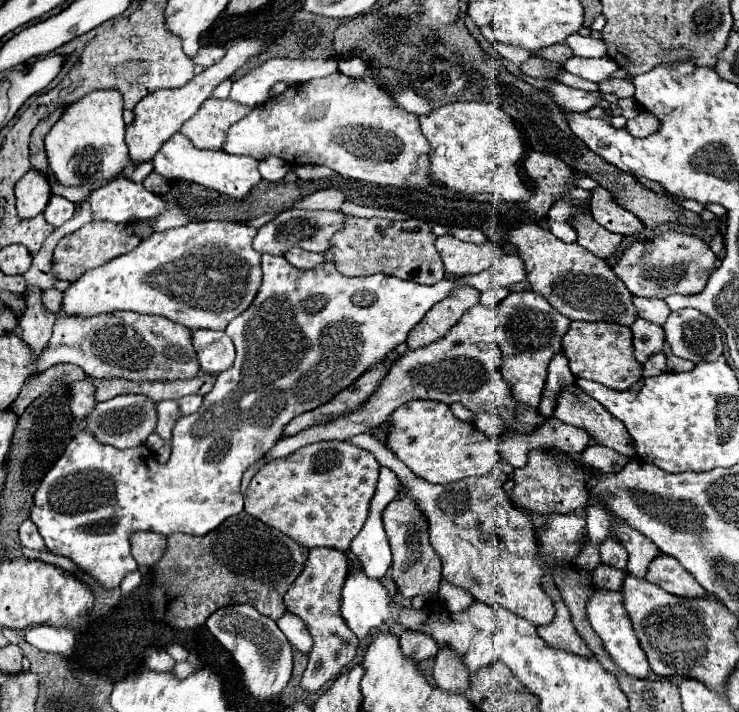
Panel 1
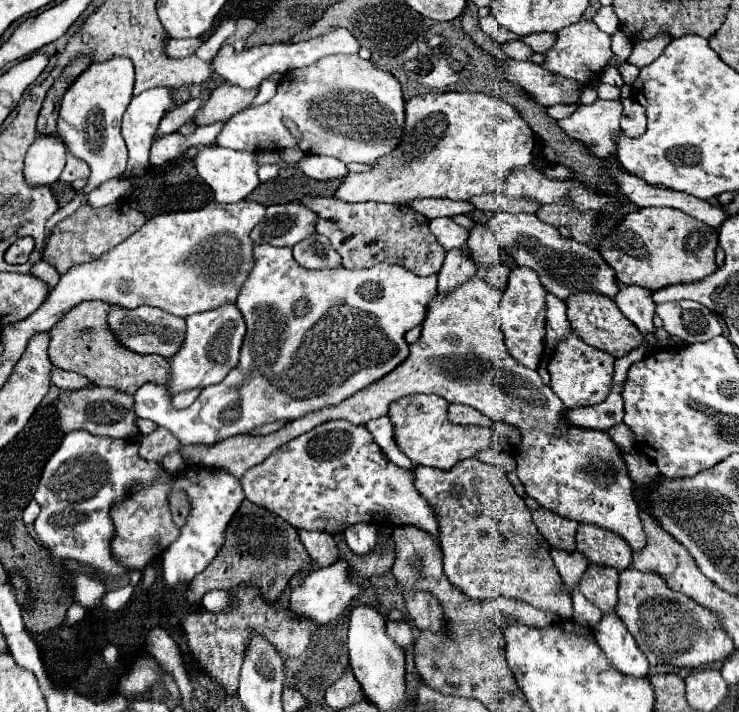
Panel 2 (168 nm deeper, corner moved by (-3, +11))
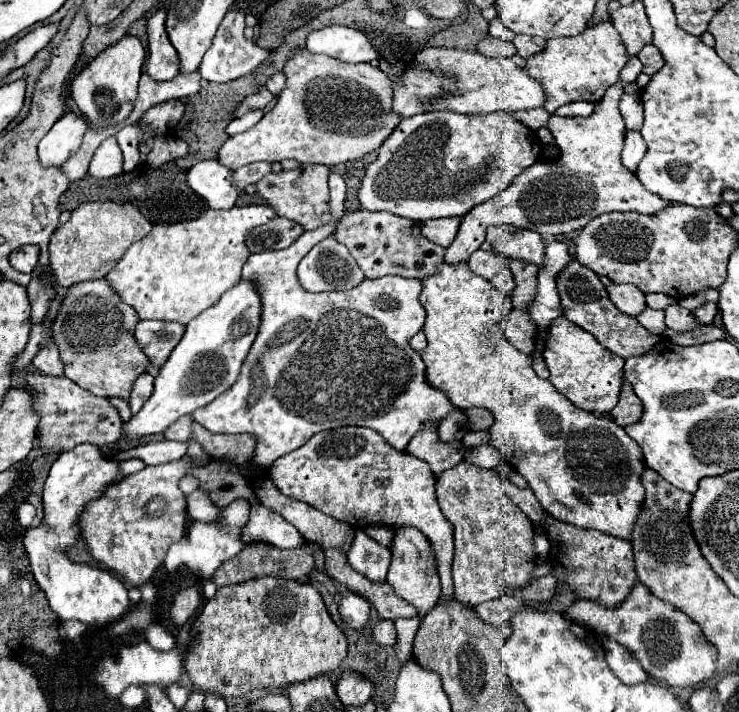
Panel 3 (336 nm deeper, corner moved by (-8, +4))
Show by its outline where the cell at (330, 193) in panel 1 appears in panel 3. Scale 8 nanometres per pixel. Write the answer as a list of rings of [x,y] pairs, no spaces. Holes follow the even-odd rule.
[[[429,112],[403,118],[393,134],[379,148],[377,158],[365,168],[361,180],[359,202],[371,212],[391,212],[401,218],[423,222],[429,218],[463,216],[477,204],[493,198],[507,188],[515,176],[531,166],[541,150],[537,134],[523,124],[517,124],[505,112],[489,116],[461,116],[455,112]]]

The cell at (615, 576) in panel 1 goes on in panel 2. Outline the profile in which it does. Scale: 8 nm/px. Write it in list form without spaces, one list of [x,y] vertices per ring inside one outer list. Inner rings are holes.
[[[598,563],[588,565],[588,569],[580,581],[580,591],[600,611],[604,611],[604,613],[612,611],[616,607],[618,569],[612,569],[608,565],[598,565]]]

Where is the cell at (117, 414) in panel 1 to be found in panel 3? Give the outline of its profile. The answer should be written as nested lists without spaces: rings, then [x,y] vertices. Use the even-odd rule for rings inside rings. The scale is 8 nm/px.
[[[39,372],[25,374],[27,390],[33,396],[33,412],[39,414],[37,438],[39,448],[45,454],[61,454],[65,450],[73,450],[79,444],[113,444],[121,438],[121,416],[109,404],[107,398],[93,396],[91,392],[79,388],[65,376],[49,376]]]

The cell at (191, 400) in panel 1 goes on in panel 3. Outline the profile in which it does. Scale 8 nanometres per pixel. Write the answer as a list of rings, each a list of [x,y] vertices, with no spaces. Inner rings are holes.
[[[183,416],[181,420],[177,420],[177,424],[171,424],[169,426],[169,430],[163,434],[165,436],[165,440],[189,440],[189,436],[191,436],[191,416]]]

